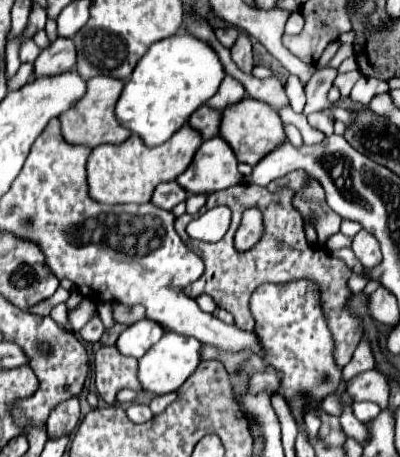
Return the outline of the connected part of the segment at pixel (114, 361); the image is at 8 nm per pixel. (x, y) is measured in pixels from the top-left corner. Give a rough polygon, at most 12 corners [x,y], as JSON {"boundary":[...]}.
{"boundary":[[117,345],[95,353],[95,387],[107,405],[121,389],[145,391],[137,359]]}

